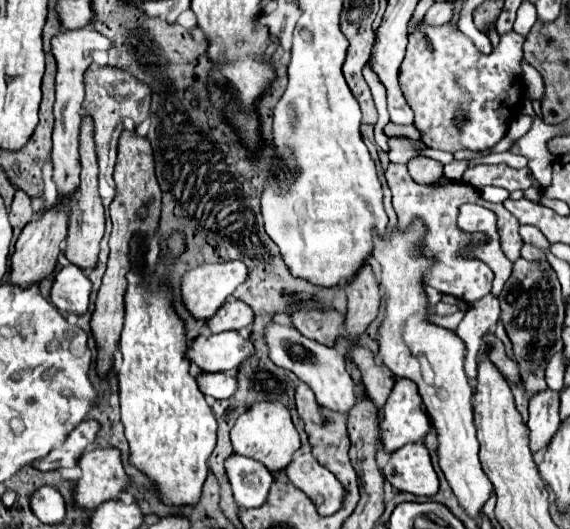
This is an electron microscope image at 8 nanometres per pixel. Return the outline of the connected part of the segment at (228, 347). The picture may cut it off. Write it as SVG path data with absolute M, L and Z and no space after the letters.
M222 332L212 336L198 336L186 350L186 358L202 372L230 372L238 370L244 358L254 352L250 340L238 332Z

